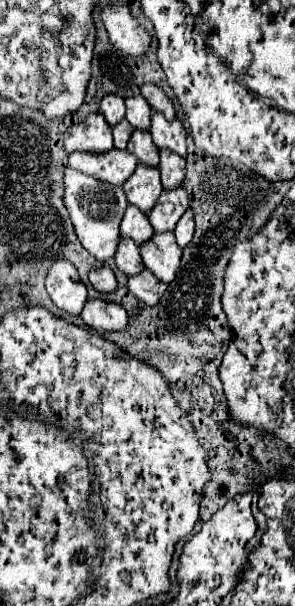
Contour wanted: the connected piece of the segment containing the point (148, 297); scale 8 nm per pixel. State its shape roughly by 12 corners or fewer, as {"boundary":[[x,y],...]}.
{"boundary":[[147,268],[129,276],[129,290],[143,304],[157,304],[167,290]]}

